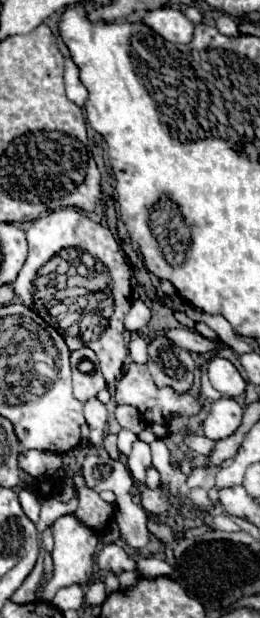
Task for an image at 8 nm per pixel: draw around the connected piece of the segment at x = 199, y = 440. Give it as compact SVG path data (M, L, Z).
M186 434L184 440L188 442L188 446L190 446L192 450L196 450L196 452L202 454L202 456L210 456L212 450L214 450L214 444L216 444L214 440L210 440L210 438L206 438L206 436L192 436L192 434Z

